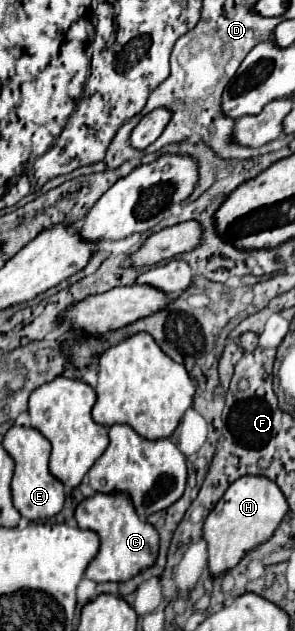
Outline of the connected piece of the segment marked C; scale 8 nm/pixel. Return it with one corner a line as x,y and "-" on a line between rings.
97,492
85,498
75,510
75,520
79,528
95,530
101,540
99,554
89,562
85,570
85,576
93,582
125,582
157,560
159,534
149,522
137,516
133,502
125,492

